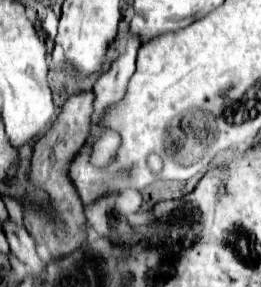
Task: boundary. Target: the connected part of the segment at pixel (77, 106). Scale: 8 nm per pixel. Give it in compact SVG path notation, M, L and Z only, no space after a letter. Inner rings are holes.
M84 92L78 96L72 96L62 112L58 114L56 122L52 124L52 128L36 142L34 146L34 156L32 156L32 166L30 166L30 176L34 180L34 184L38 184L42 190L46 190L50 194L50 204L60 220L62 226L52 226L52 224L44 224L42 218L44 214L38 214L34 210L28 210L24 216L24 224L28 228L28 232L36 238L36 244L46 244L50 250L50 258L52 260L60 260L66 254L76 252L82 244L86 244L86 232L84 232L84 212L82 212L82 202L78 196L76 186L72 184L72 178L68 176L68 166L72 162L72 158L80 152L86 134L88 134L88 124L90 124L90 114L92 114L92 100L94 94L92 92Z

